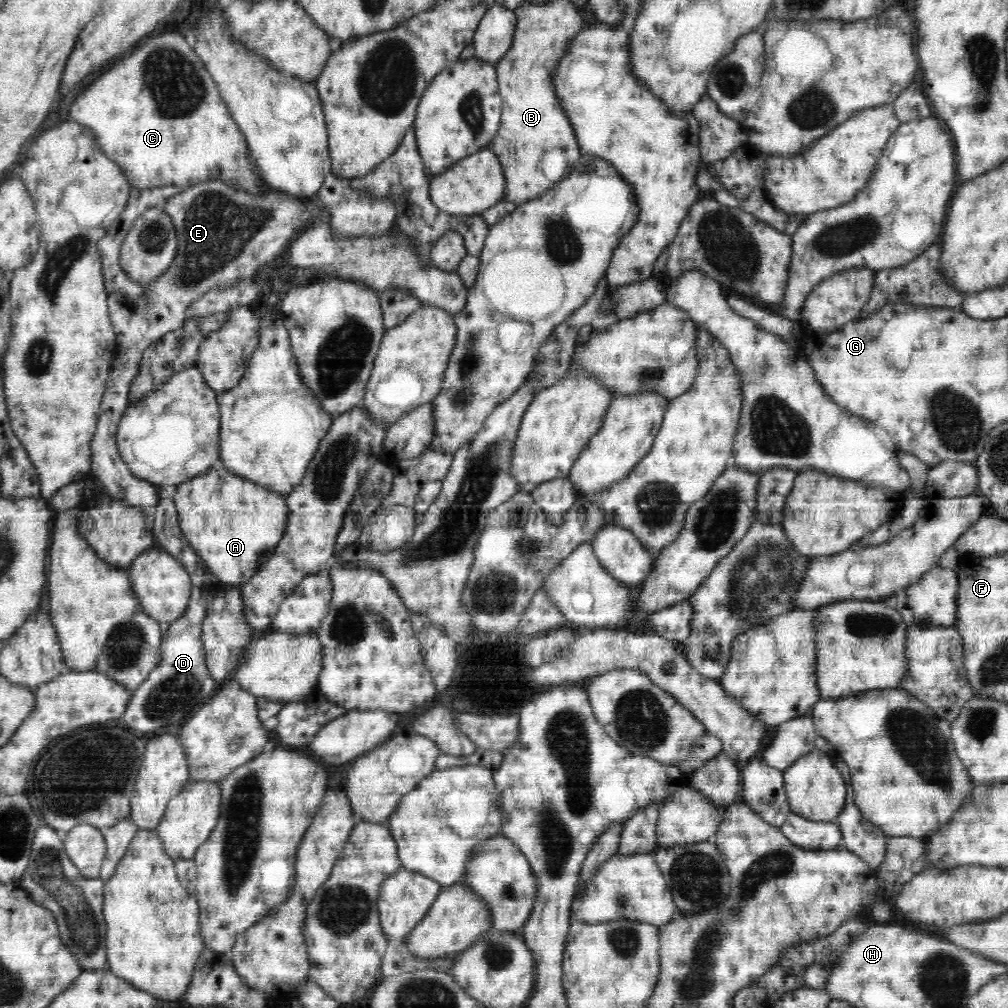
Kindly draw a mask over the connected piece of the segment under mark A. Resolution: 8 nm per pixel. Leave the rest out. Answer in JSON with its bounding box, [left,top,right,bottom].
[173,464,288,587]

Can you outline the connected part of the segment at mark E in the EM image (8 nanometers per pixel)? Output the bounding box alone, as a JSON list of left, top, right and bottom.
[91,181,331,509]

